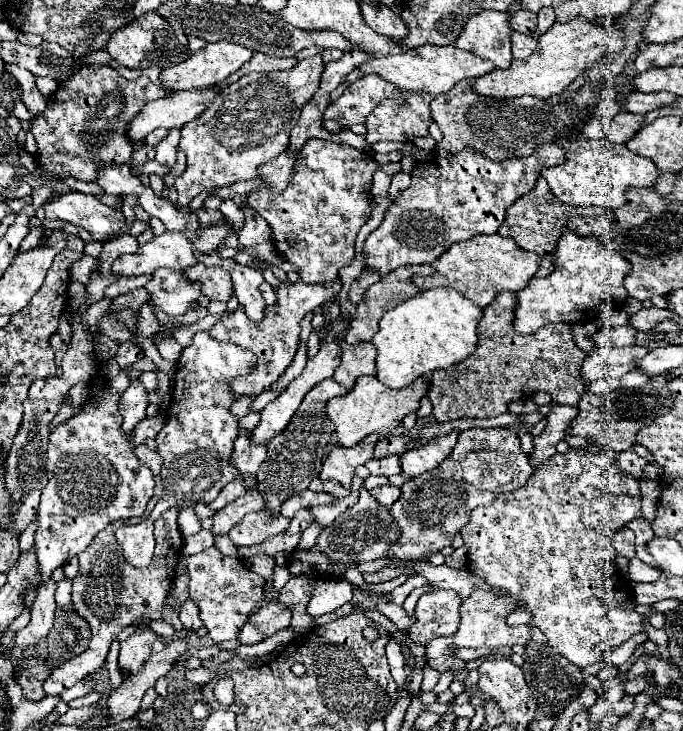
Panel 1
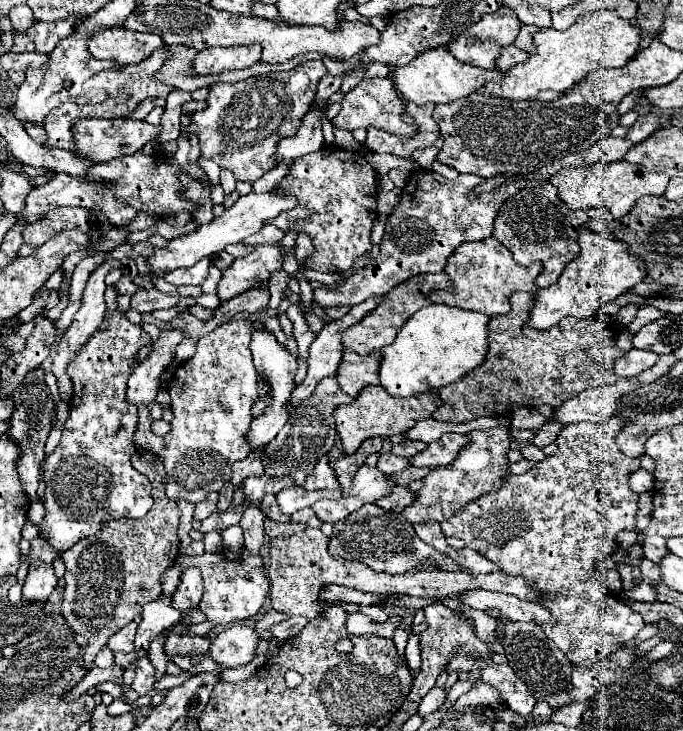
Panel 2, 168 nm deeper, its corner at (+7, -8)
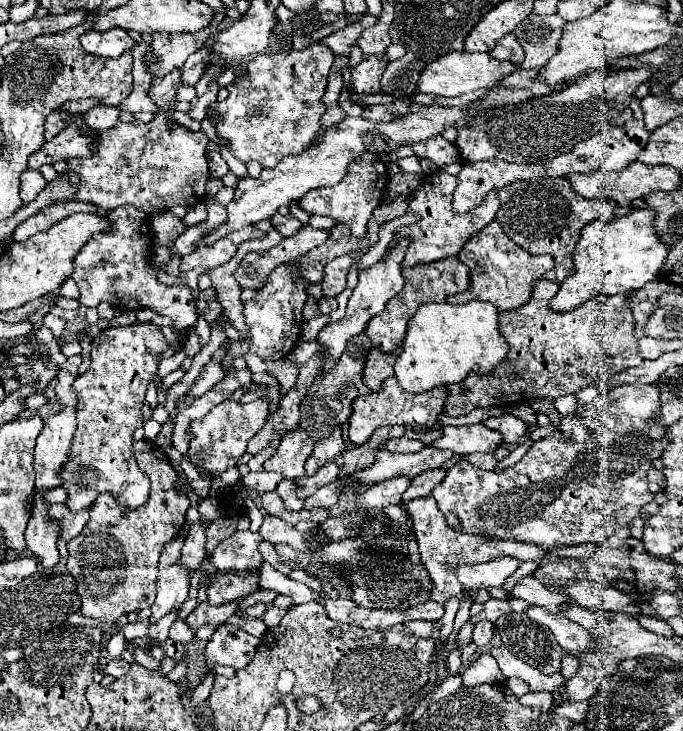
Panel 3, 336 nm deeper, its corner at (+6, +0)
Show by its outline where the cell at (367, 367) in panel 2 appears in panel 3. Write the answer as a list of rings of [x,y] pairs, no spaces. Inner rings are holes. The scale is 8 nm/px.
[[[378,349],[370,351],[366,369],[364,369],[364,381],[370,391],[380,391],[382,383],[394,375],[394,363],[398,355],[400,355],[400,349],[396,349],[394,353],[382,353]]]

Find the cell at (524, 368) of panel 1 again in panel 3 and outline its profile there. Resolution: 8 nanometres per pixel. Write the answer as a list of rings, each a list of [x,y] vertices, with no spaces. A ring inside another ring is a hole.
[[[540,279],[534,283],[532,299],[514,309],[514,311],[502,311],[500,313],[500,331],[504,333],[506,341],[510,343],[510,353],[506,359],[492,369],[488,375],[470,375],[466,381],[458,385],[448,385],[448,401],[444,413],[450,417],[460,417],[470,413],[478,407],[496,407],[502,403],[526,403],[532,399],[556,399],[566,393],[578,393],[582,387],[594,383],[598,377],[604,375],[604,371],[610,371],[610,375],[626,371],[630,367],[638,367],[642,363],[642,357],[638,353],[638,339],[634,337],[636,321],[632,317],[632,309],[628,305],[630,293],[618,293],[614,297],[598,295],[590,301],[582,303],[580,307],[556,313],[550,309],[550,299],[558,293],[560,285],[556,281]]]

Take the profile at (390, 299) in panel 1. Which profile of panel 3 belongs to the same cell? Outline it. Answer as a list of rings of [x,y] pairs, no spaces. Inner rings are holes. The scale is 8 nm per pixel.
[[[446,257],[434,263],[426,263],[426,265],[416,265],[410,269],[402,271],[404,277],[404,287],[398,293],[398,297],[392,297],[386,303],[386,309],[378,315],[374,315],[370,319],[370,323],[366,325],[366,333],[372,339],[374,347],[380,349],[382,353],[392,353],[404,339],[406,335],[406,327],[408,321],[414,317],[414,313],[418,311],[420,305],[424,303],[446,303],[448,295],[456,295],[456,293],[464,293],[470,287],[470,269],[458,261],[458,257]]]

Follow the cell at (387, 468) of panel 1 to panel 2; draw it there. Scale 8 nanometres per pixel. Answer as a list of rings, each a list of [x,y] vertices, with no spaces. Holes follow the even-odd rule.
[[[383,453],[381,459],[377,461],[377,469],[379,469],[381,473],[385,473],[385,475],[399,473],[399,471],[403,471],[403,469],[407,469],[407,467],[409,467],[409,459],[401,459],[401,457],[393,455],[393,453]]]

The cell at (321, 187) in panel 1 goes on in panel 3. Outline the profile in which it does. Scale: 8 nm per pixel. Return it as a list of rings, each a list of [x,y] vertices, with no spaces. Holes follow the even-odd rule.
[[[364,153],[358,161],[354,161],[354,165],[350,165],[350,173],[338,185],[312,189],[310,193],[306,193],[306,197],[302,197],[300,207],[312,215],[314,213],[326,215],[326,217],[332,217],[334,221],[346,223],[350,227],[352,235],[360,239],[366,235],[368,219],[372,217],[372,211],[376,209],[376,205],[380,205],[382,193],[386,191],[386,185],[388,185],[386,165],[380,161],[380,157],[376,153]]]

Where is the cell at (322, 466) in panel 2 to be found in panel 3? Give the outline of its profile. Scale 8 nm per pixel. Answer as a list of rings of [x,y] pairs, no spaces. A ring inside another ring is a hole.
[[[336,427],[330,437],[318,441],[314,447],[314,453],[310,461],[306,461],[306,475],[316,473],[328,459],[336,459],[344,451],[344,441],[342,441],[342,429]]]

